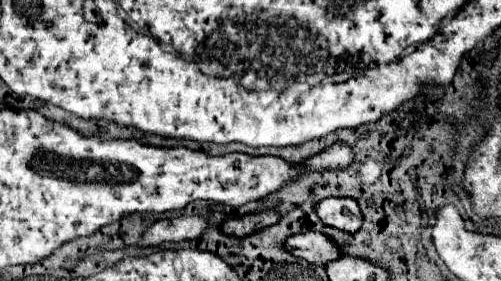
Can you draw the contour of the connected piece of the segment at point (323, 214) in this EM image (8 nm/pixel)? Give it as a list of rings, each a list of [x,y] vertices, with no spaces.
[[[330,197],[316,205],[316,213],[324,225],[354,233],[362,227],[362,211],[356,199],[350,197]]]

